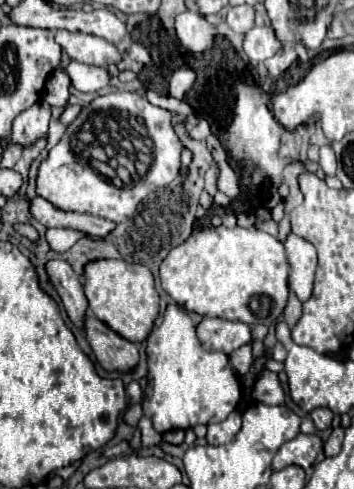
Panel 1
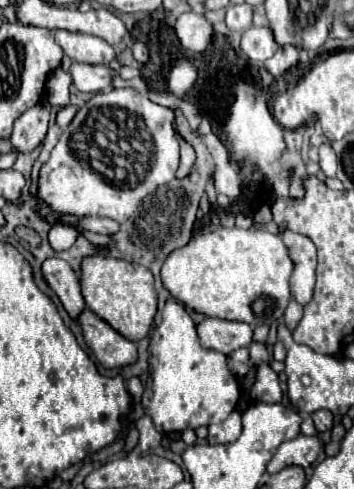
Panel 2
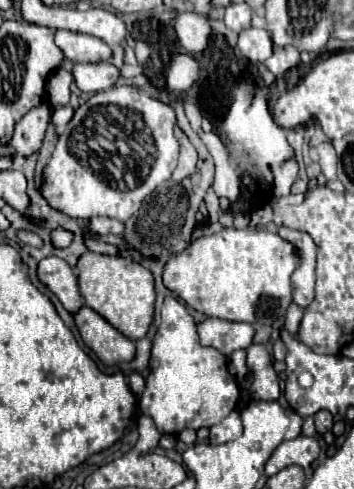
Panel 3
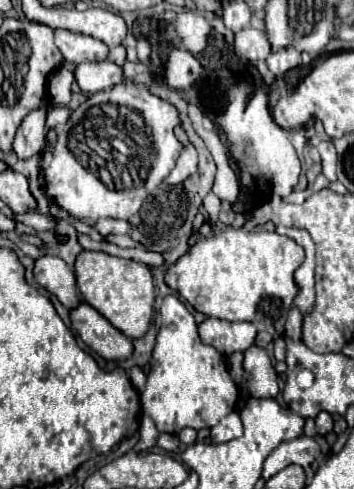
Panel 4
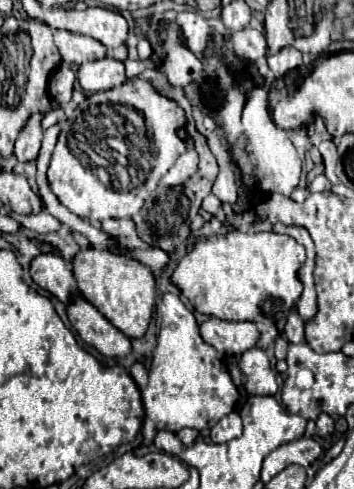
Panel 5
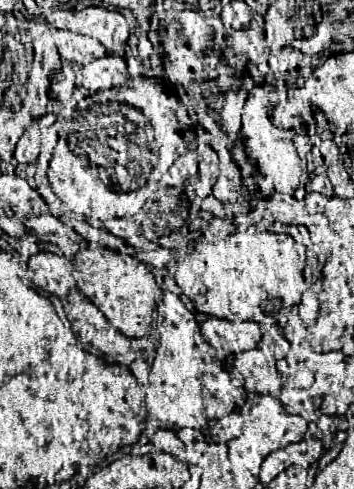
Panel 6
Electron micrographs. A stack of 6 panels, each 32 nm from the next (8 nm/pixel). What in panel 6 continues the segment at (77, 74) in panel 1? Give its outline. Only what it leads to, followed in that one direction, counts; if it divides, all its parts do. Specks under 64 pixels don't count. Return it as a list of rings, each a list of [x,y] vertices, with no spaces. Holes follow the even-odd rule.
[[[104,54],[82,66],[82,80],[90,92],[120,86],[126,80],[126,64],[116,54]]]

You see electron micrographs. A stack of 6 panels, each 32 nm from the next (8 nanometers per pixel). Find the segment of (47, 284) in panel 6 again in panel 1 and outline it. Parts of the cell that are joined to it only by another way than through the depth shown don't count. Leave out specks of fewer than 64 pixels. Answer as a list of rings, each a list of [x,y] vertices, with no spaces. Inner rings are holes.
[[[50,260],[46,264],[48,278],[54,286],[54,290],[60,294],[62,304],[68,312],[68,318],[82,328],[84,326],[84,316],[88,310],[86,296],[82,292],[82,278],[70,268],[70,264],[64,264],[64,260]]]

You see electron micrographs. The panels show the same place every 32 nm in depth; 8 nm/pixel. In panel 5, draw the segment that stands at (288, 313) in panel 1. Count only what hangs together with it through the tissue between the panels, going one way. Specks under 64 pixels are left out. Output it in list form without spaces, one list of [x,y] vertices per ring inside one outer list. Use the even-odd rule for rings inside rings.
[[[292,312],[286,320],[286,326],[284,326],[284,336],[288,342],[294,342],[294,344],[300,344],[306,340],[304,336],[304,322],[300,320],[300,316],[296,312]]]

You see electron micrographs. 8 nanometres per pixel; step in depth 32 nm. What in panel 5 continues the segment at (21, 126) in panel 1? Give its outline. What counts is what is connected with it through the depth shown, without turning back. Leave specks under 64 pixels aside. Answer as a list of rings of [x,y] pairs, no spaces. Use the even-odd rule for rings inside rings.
[[[34,114],[26,128],[20,132],[16,146],[14,146],[14,156],[18,162],[28,162],[34,160],[40,152],[40,140],[42,140],[42,128],[40,128],[40,114]]]

